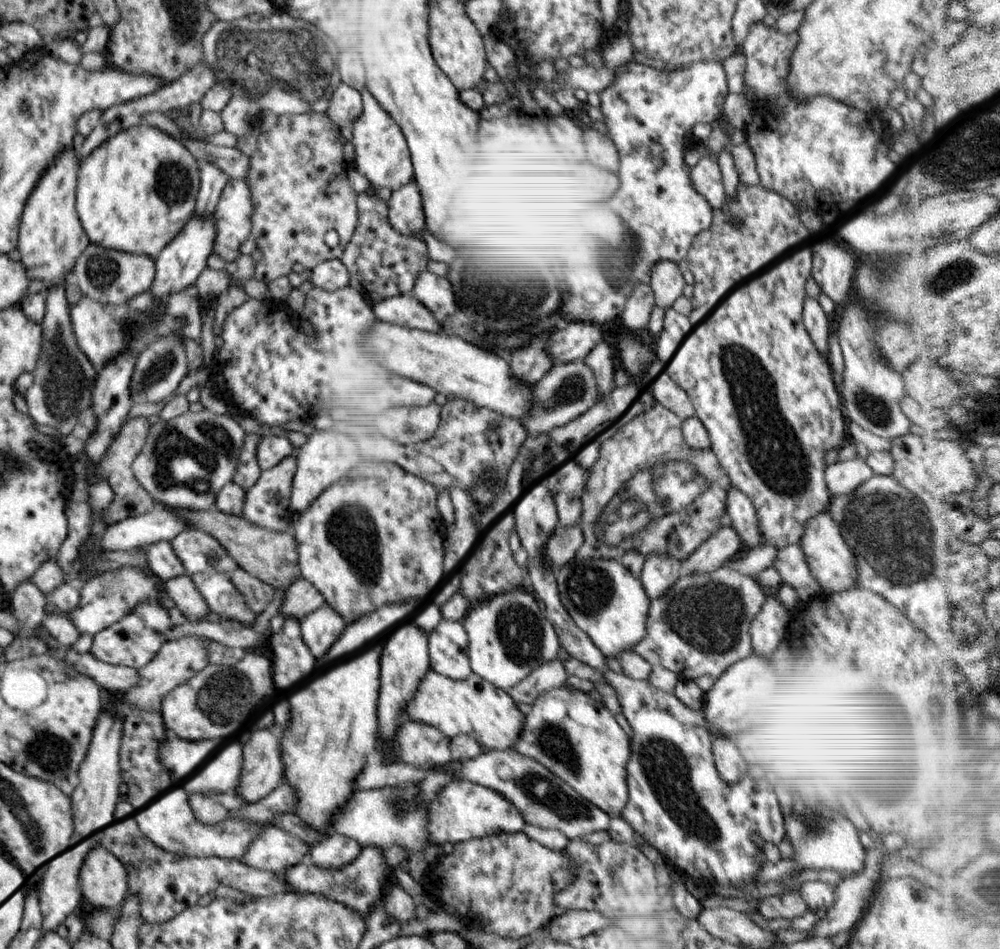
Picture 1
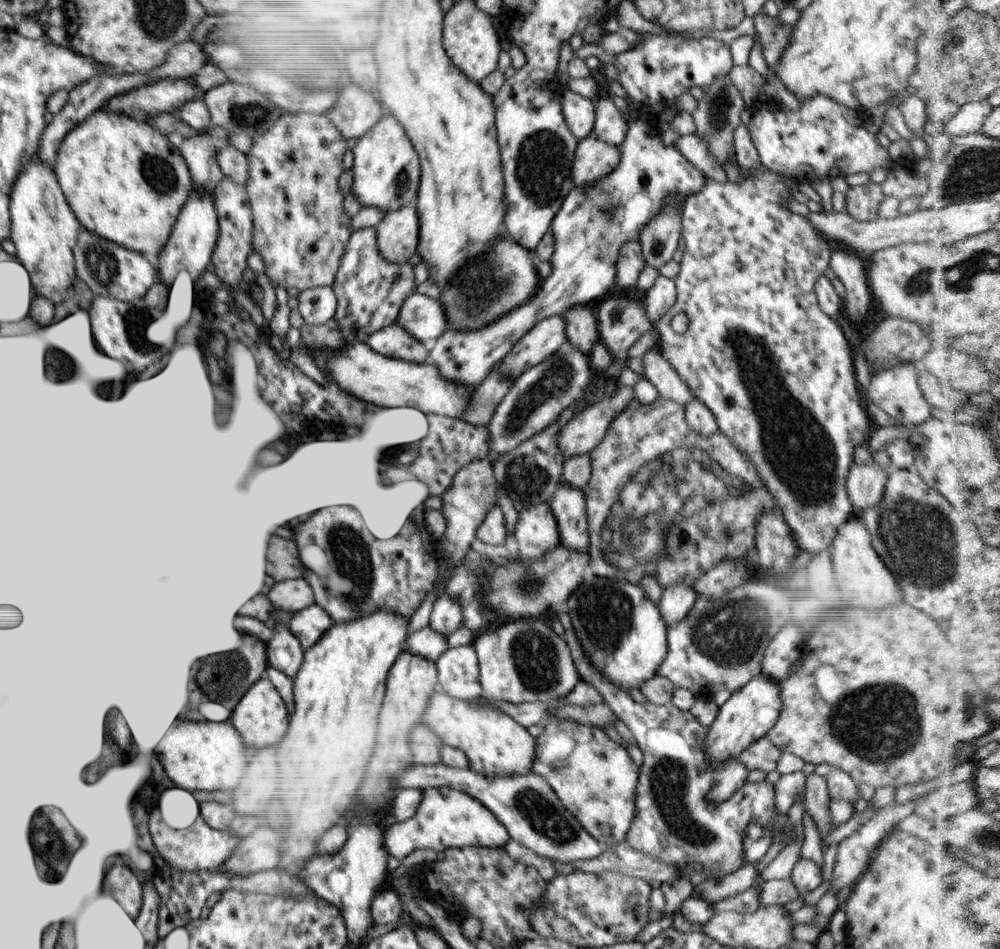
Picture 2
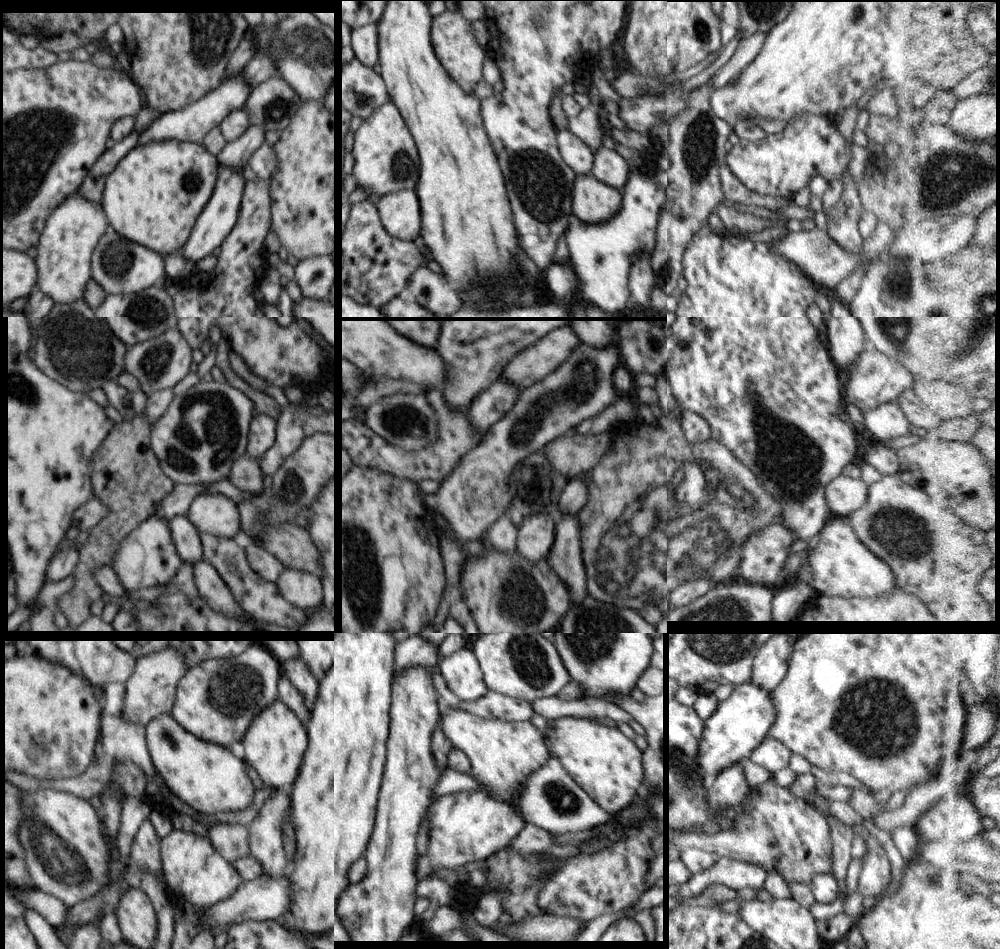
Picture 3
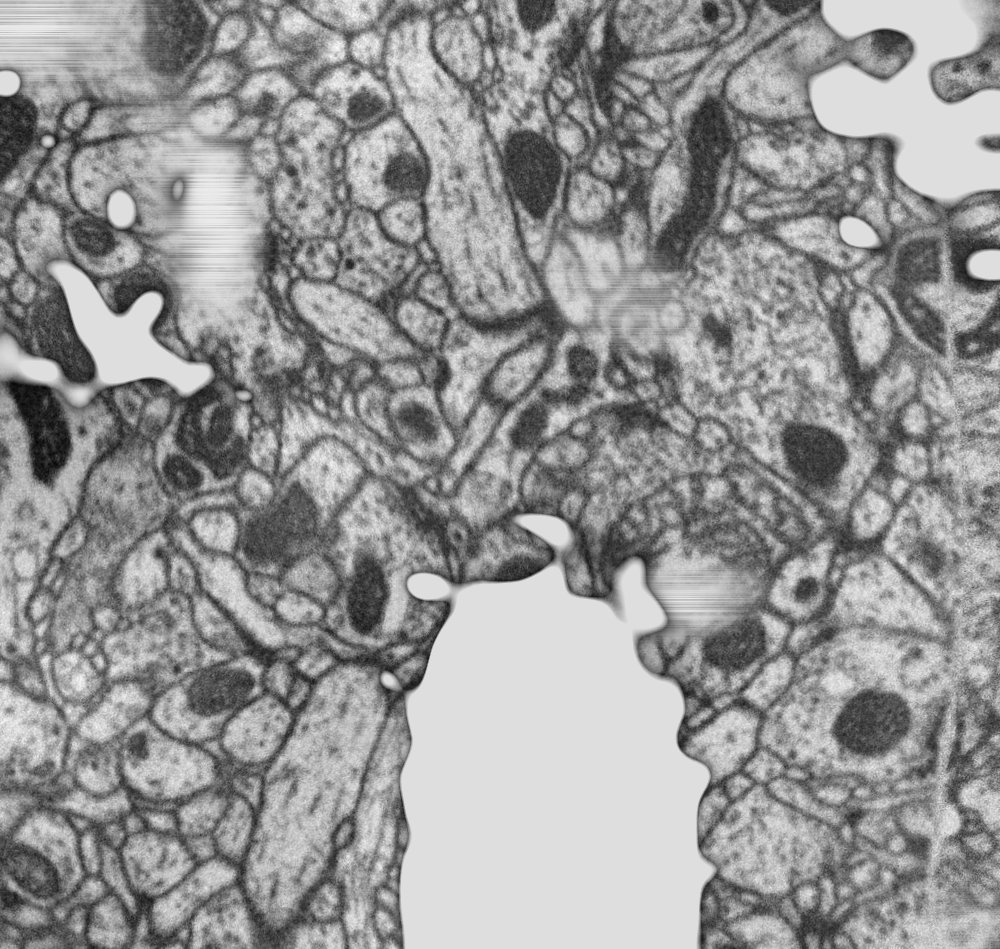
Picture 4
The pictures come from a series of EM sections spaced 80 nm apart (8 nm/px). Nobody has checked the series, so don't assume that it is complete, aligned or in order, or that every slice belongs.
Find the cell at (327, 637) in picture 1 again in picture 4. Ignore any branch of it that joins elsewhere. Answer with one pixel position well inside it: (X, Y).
(315, 663)

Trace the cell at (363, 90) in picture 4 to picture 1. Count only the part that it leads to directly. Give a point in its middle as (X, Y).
(346, 105)

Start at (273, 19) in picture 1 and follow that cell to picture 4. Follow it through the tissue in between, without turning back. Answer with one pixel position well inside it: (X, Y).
(296, 31)

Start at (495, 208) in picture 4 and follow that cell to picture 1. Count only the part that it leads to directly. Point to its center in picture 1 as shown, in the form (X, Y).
(394, 41)

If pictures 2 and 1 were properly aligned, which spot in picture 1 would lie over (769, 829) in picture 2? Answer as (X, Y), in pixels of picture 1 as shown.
(776, 840)

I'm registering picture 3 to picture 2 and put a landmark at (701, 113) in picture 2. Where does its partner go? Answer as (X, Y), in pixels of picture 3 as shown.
(680, 149)

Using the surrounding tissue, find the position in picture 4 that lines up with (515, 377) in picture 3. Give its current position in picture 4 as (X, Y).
(509, 375)

